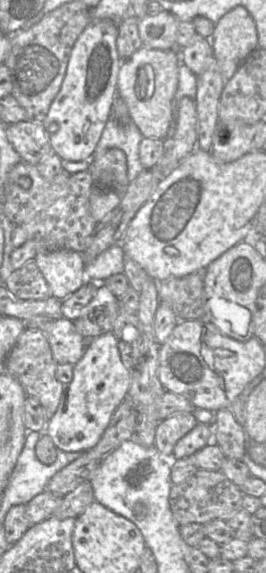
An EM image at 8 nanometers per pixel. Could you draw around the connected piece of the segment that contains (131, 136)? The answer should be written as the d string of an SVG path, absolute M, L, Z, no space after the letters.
M110 117L95 152L89 158L89 165L95 156L101 156L109 149L118 148L126 155L127 177L129 182L132 182L145 170L139 158L139 146L143 138L133 120L128 125L120 125L114 118Z

